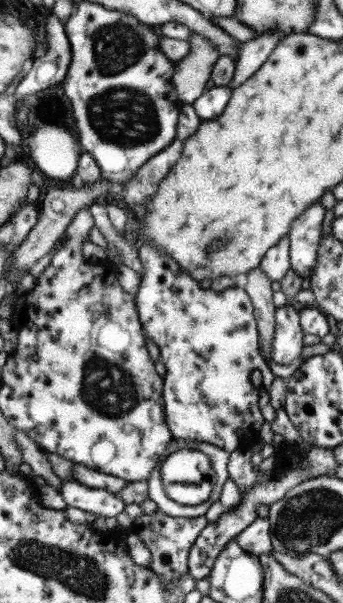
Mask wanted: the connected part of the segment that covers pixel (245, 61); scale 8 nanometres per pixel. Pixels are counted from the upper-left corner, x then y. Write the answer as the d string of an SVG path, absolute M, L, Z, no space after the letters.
M278 31L272 35L260 35L248 42L240 42L238 39L236 41L240 45L240 58L238 58L234 80L229 85L233 90L248 82L281 43Z

